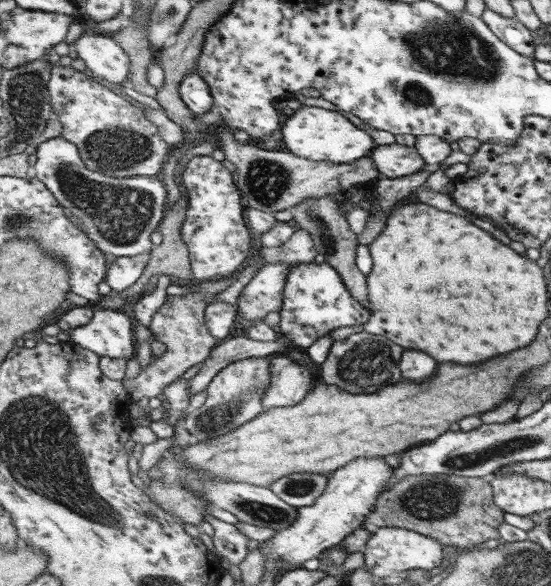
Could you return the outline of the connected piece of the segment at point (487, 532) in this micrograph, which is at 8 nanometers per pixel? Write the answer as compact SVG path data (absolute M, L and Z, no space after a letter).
M444 474L409 475L394 489L380 494L375 510L367 515L365 523L374 528L394 526L415 531L433 537L449 551L467 549L486 539L498 539L496 527L503 523L502 515L504 512L494 503L491 485L486 477L448 477Z

